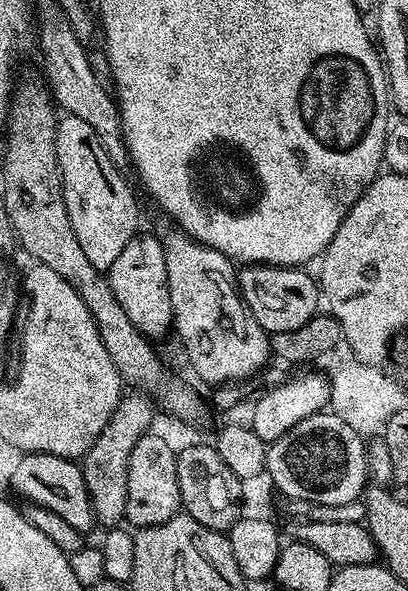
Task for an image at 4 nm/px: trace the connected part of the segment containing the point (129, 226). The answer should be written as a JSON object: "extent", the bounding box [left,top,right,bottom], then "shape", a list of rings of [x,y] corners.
{"extent":[56,114,140,271],"shape":[[[71,114],[58,118],[56,156],[72,232],[76,232],[76,240],[80,240],[80,249],[89,262],[98,270],[109,271],[120,252],[124,252],[128,240],[140,230],[138,202],[122,175],[125,173],[112,164],[108,152],[104,152],[104,144],[100,144],[96,132],[92,132],[92,124],[84,124],[84,120],[76,120]]]}

